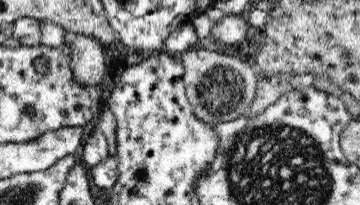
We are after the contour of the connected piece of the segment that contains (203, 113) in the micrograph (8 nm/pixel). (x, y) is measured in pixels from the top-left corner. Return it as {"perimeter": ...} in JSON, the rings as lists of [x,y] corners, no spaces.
{"perimeter":[[[207,49],[183,52],[178,58],[184,67],[186,96],[197,118],[215,127],[247,115],[258,85],[258,68],[251,59],[243,61]]]}

